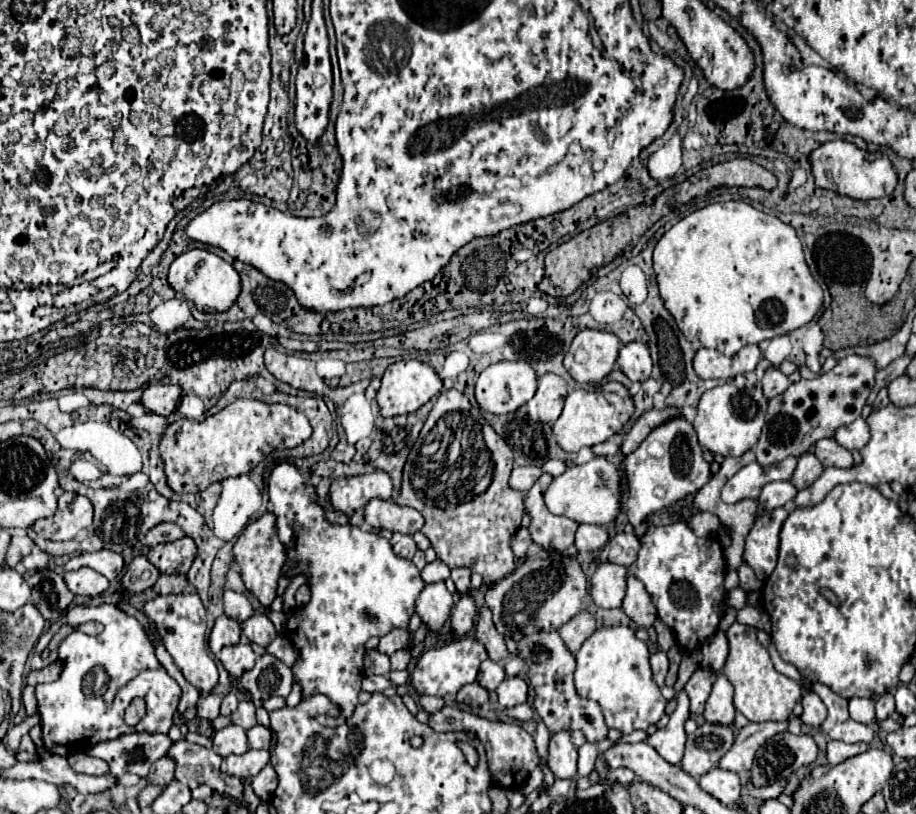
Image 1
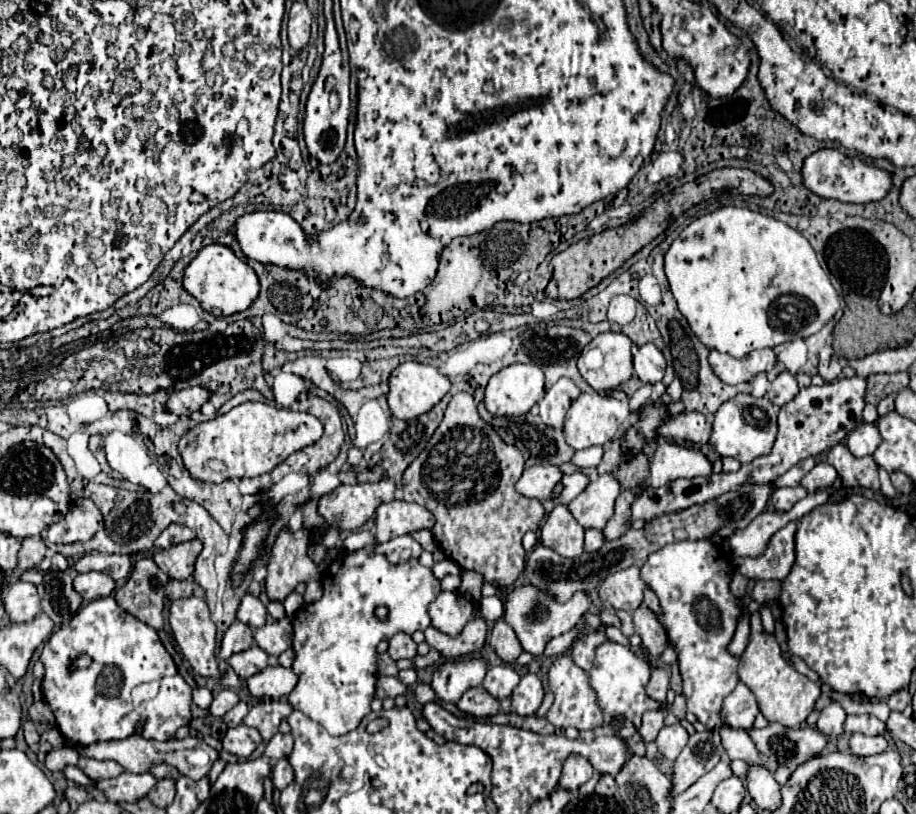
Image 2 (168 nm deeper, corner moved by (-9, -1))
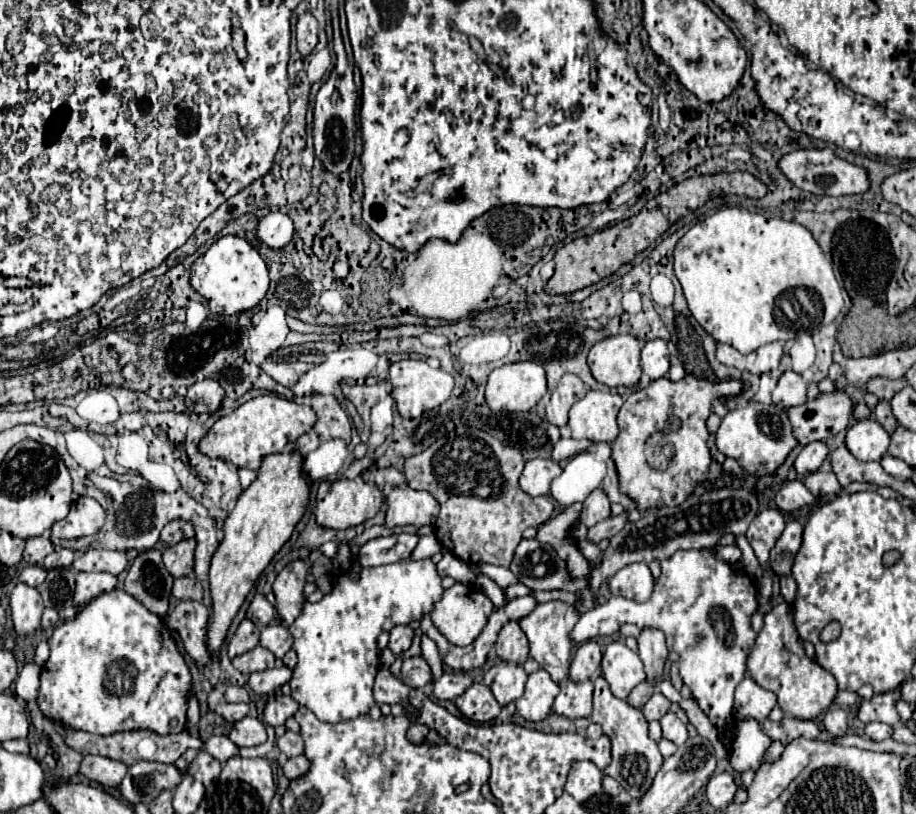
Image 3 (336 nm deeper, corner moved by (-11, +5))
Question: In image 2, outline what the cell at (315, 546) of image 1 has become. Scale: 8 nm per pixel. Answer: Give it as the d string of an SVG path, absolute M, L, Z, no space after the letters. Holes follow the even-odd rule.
M371 548L347 552L333 560L321 584L321 600L307 604L303 618L293 620L293 672L299 676L299 684L289 694L289 704L321 724L331 736L341 736L355 730L361 718L371 712L377 680L377 644L397 632L425 630L431 624L427 604L441 592L441 584L419 560L391 564ZM377 606L389 608L389 622L373 616Z

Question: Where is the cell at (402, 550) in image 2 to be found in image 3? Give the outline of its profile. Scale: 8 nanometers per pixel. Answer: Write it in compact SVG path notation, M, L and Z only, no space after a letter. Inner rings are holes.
M391 534L391 536L379 536L369 542L365 542L359 552L359 564L361 566L381 566L391 564L399 560L407 560L413 548L417 546L417 534Z

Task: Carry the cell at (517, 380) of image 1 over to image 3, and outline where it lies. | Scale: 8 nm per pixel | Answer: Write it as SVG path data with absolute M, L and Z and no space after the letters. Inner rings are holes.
M515 362L489 374L485 400L493 412L527 412L547 392L545 370L537 362Z

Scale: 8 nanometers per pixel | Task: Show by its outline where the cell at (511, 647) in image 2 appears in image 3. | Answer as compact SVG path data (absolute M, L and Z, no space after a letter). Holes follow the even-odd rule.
M509 622L501 630L501 634L495 642L495 652L501 660L525 664L525 660L529 658L529 642L527 642L527 636L517 622Z

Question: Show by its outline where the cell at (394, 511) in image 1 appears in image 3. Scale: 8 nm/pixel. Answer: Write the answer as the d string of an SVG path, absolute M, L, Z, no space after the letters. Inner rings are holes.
M393 488L387 496L387 528L433 526L439 516L437 500L425 490Z

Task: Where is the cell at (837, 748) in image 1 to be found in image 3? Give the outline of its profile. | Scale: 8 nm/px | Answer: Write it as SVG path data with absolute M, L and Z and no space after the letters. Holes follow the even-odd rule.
M869 722L865 726L865 734L871 738L871 740L885 740L885 738L891 738L893 734L893 728L889 724L881 724L881 722Z

